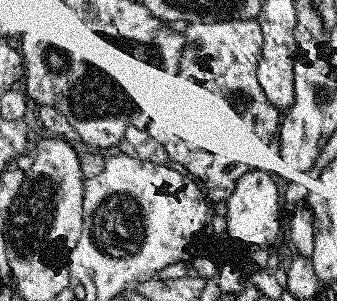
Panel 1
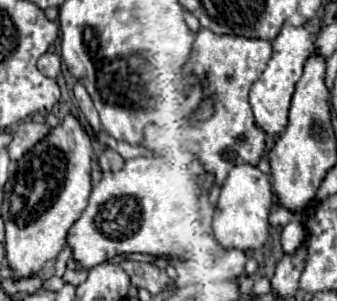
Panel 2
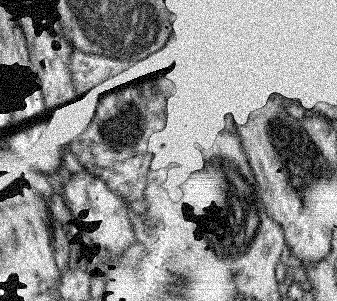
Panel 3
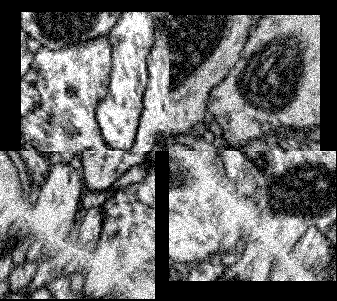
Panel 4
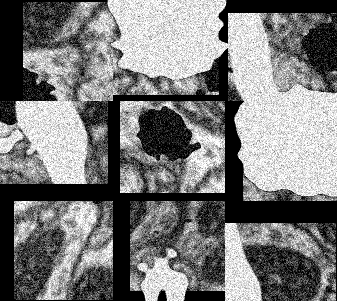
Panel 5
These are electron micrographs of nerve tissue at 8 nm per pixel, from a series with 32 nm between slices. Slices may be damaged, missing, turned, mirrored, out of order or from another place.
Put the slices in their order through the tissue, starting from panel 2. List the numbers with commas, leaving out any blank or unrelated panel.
2, 4, 1, 5, 3

